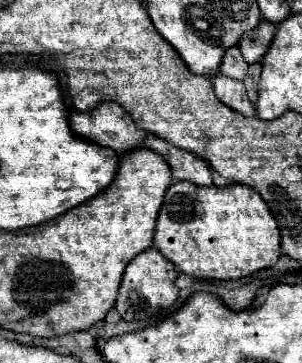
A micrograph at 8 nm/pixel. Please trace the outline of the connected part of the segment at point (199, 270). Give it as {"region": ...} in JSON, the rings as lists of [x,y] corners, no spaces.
{"region":[[[176,181],[160,207],[154,243],[182,273],[196,279],[240,279],[272,267],[280,253],[278,225],[262,197],[246,185],[202,187]]]}

